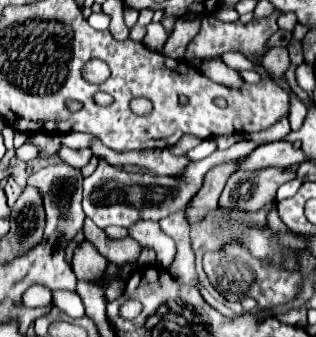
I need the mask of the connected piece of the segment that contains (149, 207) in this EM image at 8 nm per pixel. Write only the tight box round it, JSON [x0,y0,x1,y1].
[82,142,262,228]

